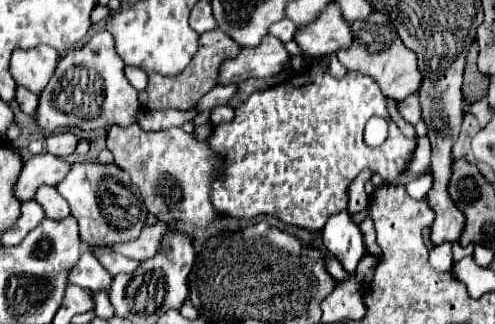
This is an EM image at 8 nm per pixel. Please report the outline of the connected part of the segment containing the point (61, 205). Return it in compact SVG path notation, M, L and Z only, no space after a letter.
M47 185L39 187L37 193L35 193L35 201L43 207L43 211L45 211L45 215L47 215L49 219L59 221L59 219L63 219L63 217L69 215L69 205L67 205L67 201L55 191L55 187L47 187Z

